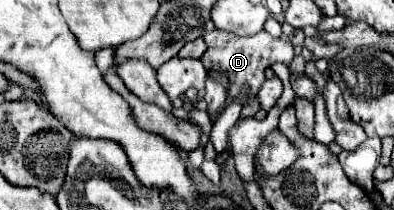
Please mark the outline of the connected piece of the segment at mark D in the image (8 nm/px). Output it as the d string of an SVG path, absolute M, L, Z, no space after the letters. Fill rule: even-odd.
M214 29L204 35L204 43L208 49L200 57L200 61L204 63L208 75L226 89L230 99L238 99L242 89L248 85L248 97L244 103L248 103L260 91L260 85L264 83L264 71L268 67L272 67L274 63L284 63L290 67L290 61L294 59L294 47L290 45L290 41L286 41L284 37L276 39L266 31L260 31L252 37L232 37L232 33Z

